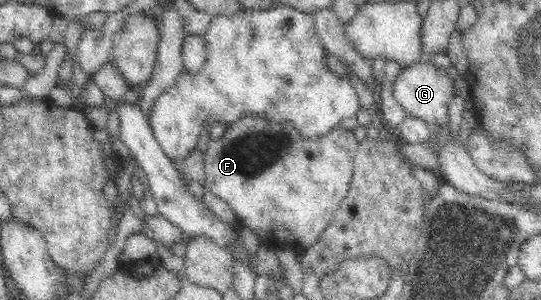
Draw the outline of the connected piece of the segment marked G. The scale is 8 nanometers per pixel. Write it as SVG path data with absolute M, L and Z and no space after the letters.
M418 62L411 64L409 67L401 70L401 73L394 81L393 87L395 92L394 96L404 107L407 116L416 116L436 130L448 130L450 102L453 101L453 98L456 96L456 88L454 86L454 78L447 73L446 68L438 67L432 62Z

